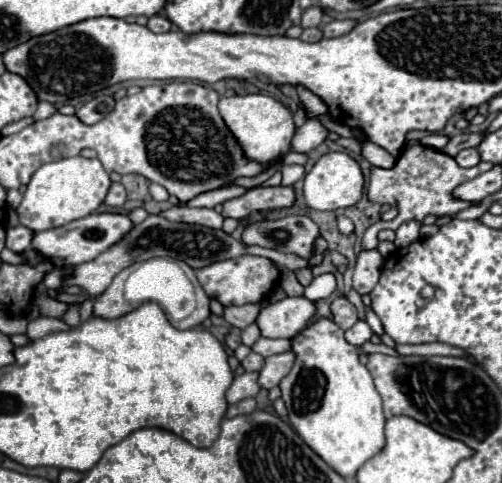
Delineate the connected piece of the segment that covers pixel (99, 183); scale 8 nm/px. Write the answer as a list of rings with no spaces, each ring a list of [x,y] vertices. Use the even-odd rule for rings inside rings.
[[[73,156],[73,158],[63,158],[57,162],[43,164],[31,176],[27,190],[23,194],[23,200],[17,208],[19,222],[31,228],[33,232],[69,224],[77,218],[93,214],[103,204],[109,186],[111,186],[109,174],[105,172],[99,160],[87,160],[83,156]]]

